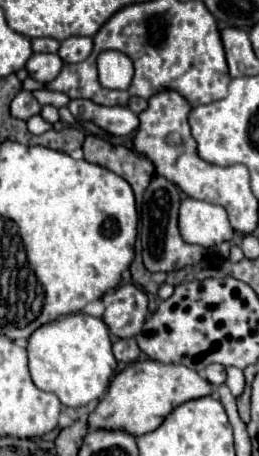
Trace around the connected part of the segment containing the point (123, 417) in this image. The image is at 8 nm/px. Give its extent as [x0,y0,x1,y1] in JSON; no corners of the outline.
[89,360,211,436]

